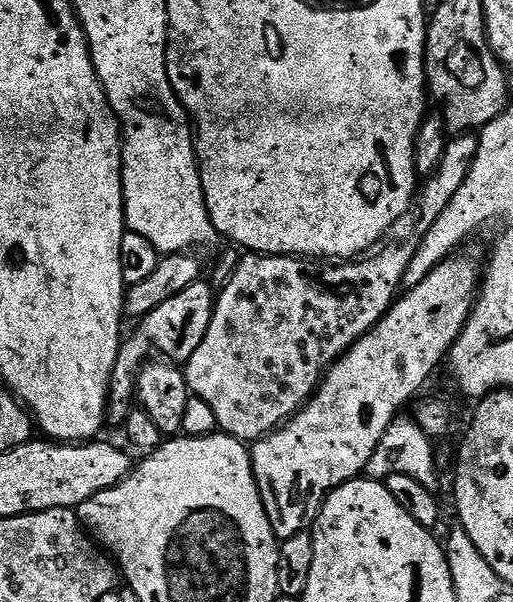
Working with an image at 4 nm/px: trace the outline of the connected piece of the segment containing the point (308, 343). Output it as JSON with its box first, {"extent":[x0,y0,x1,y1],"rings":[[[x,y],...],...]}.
{"extent":[185,133,479,441],"rings":[[[459,133],[448,142],[441,165],[424,182],[427,184],[418,188],[417,211],[419,207],[423,215],[415,219],[416,235],[400,243],[391,243],[388,247],[380,246],[370,257],[358,261],[331,262],[293,255],[247,253],[240,258],[234,273],[214,300],[211,324],[201,345],[197,345],[197,353],[193,353],[185,364],[187,387],[194,398],[205,401],[205,405],[213,409],[219,422],[218,430],[222,434],[254,441],[283,426],[315,394],[315,388],[328,369],[366,331],[372,331],[378,325],[400,294],[405,269],[409,269],[409,263],[413,261],[420,237],[433,225],[433,221],[437,221],[437,217],[441,217],[441,213],[445,213],[445,205],[453,201],[457,189],[465,185],[465,177],[469,177],[478,148],[479,136],[475,133]]]}

